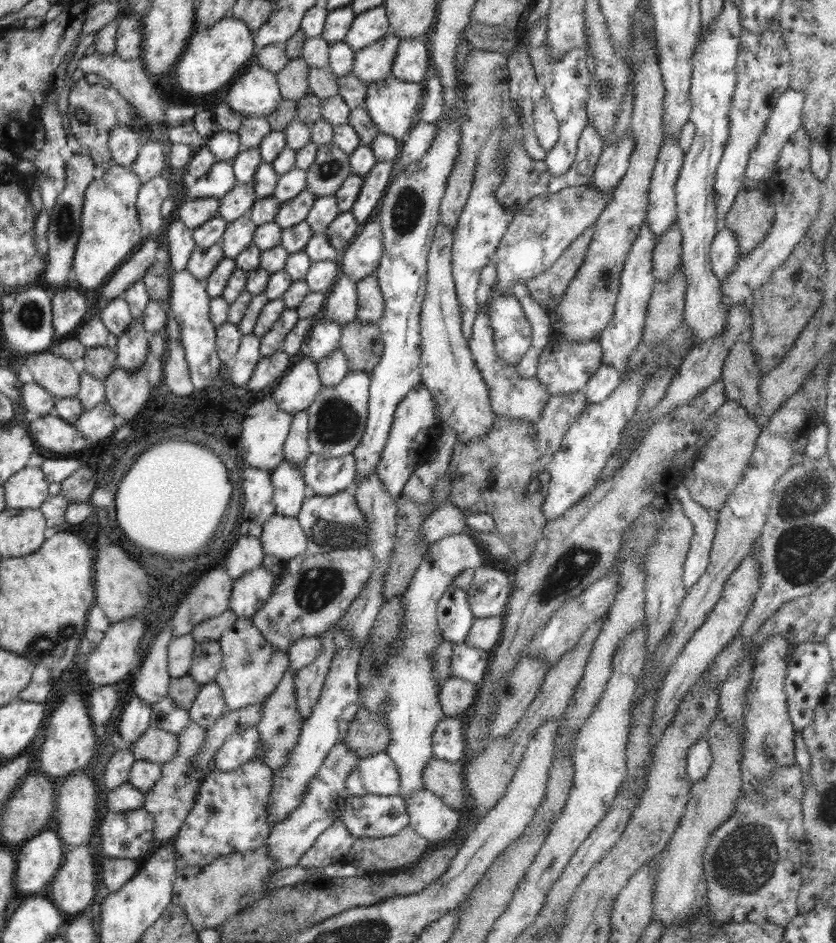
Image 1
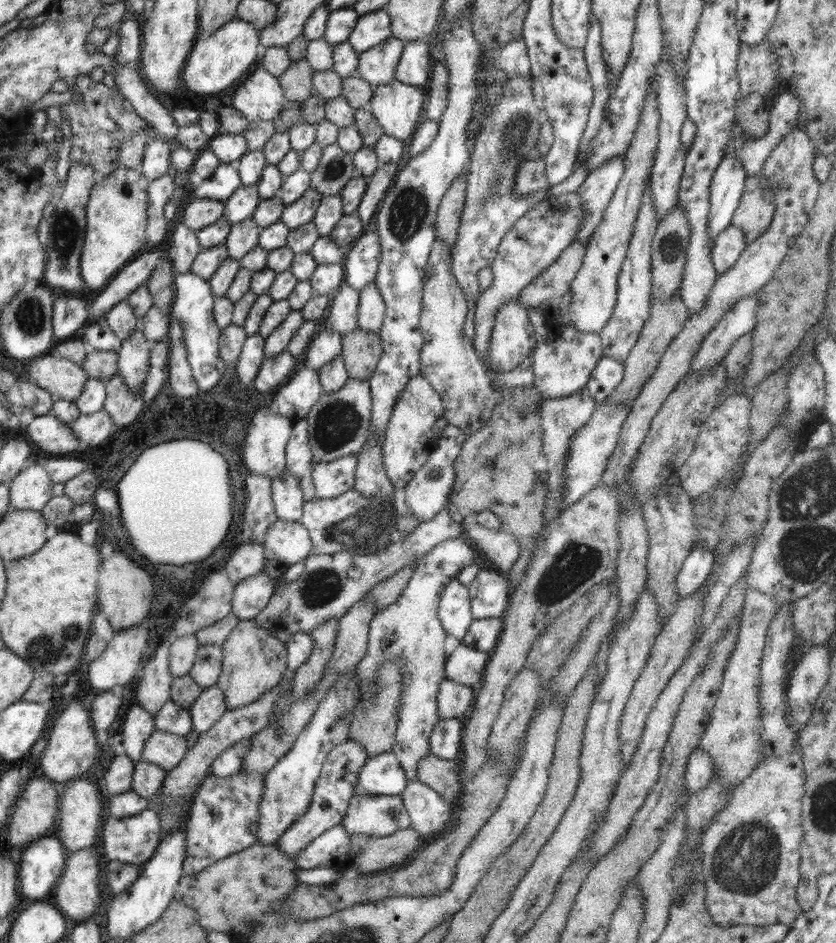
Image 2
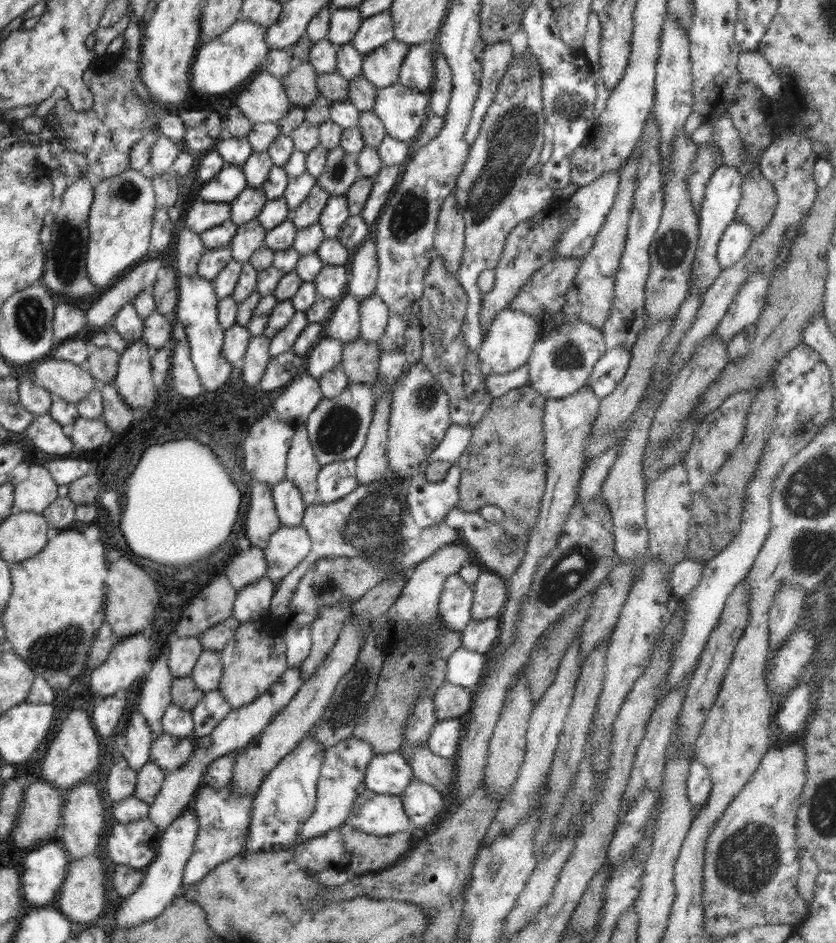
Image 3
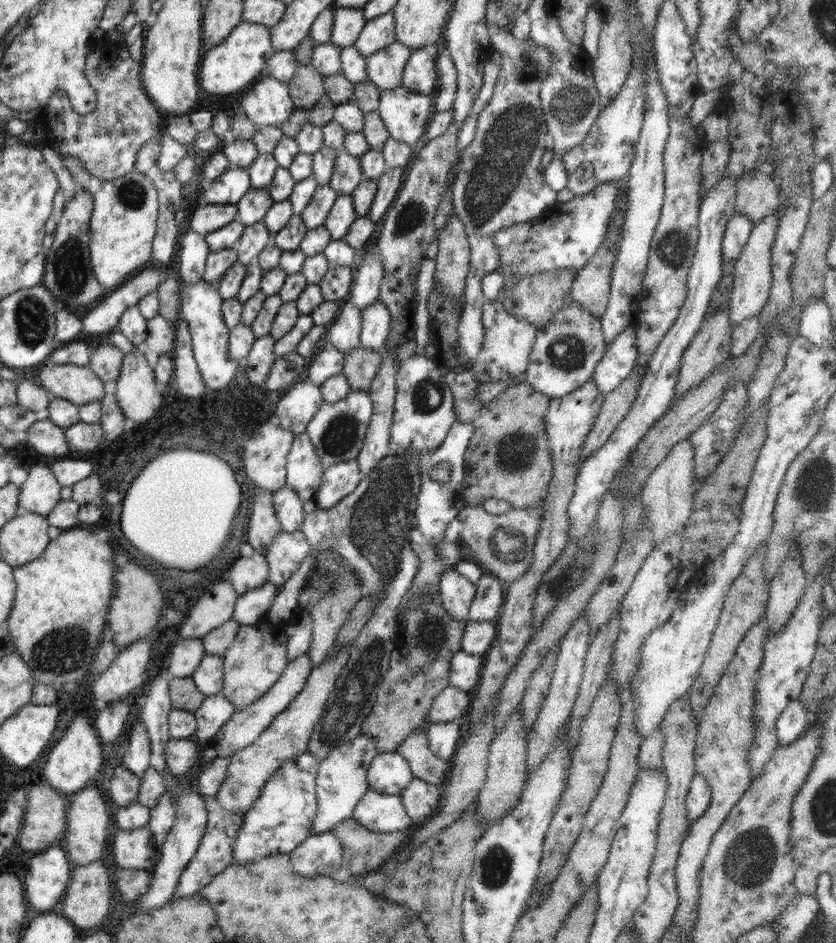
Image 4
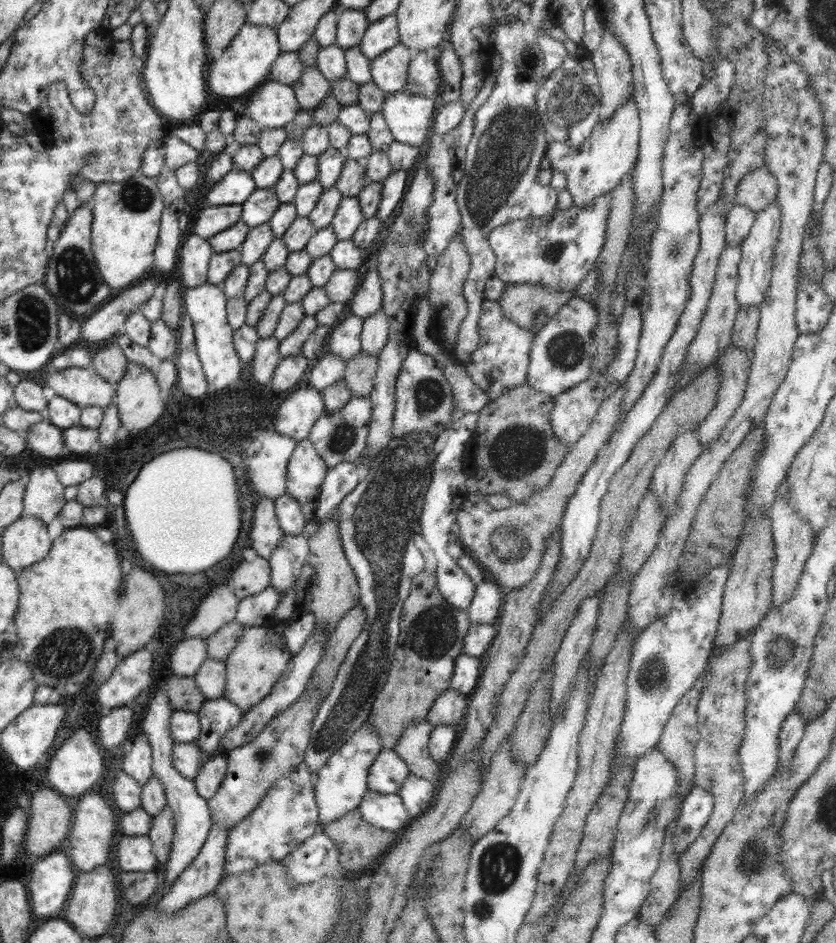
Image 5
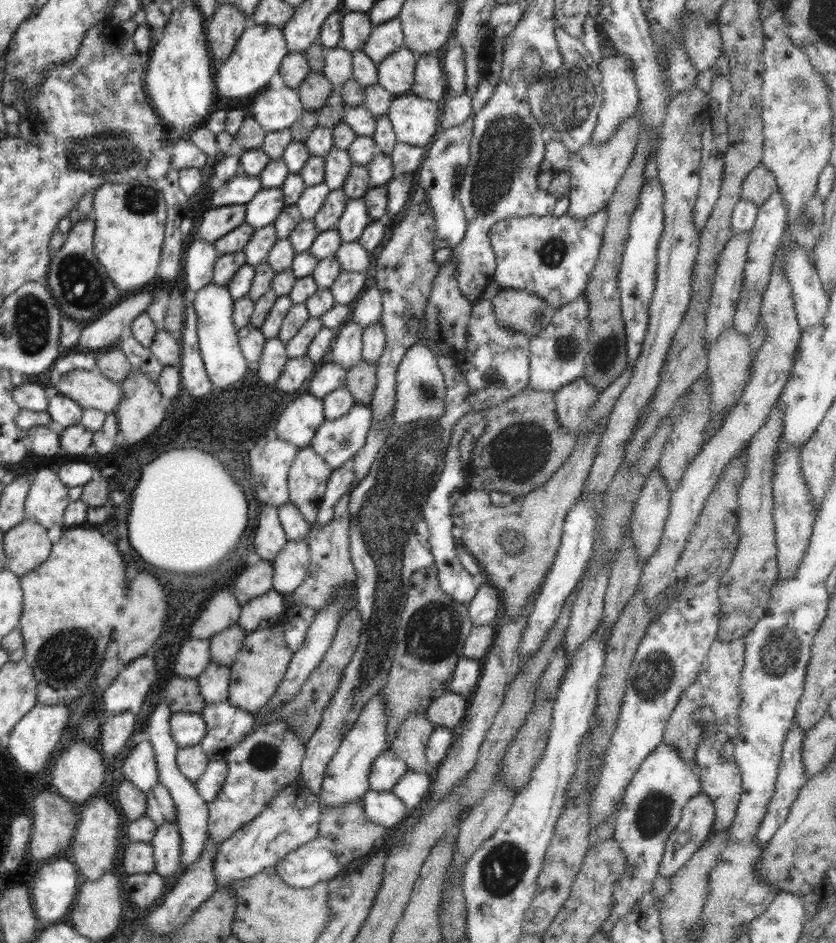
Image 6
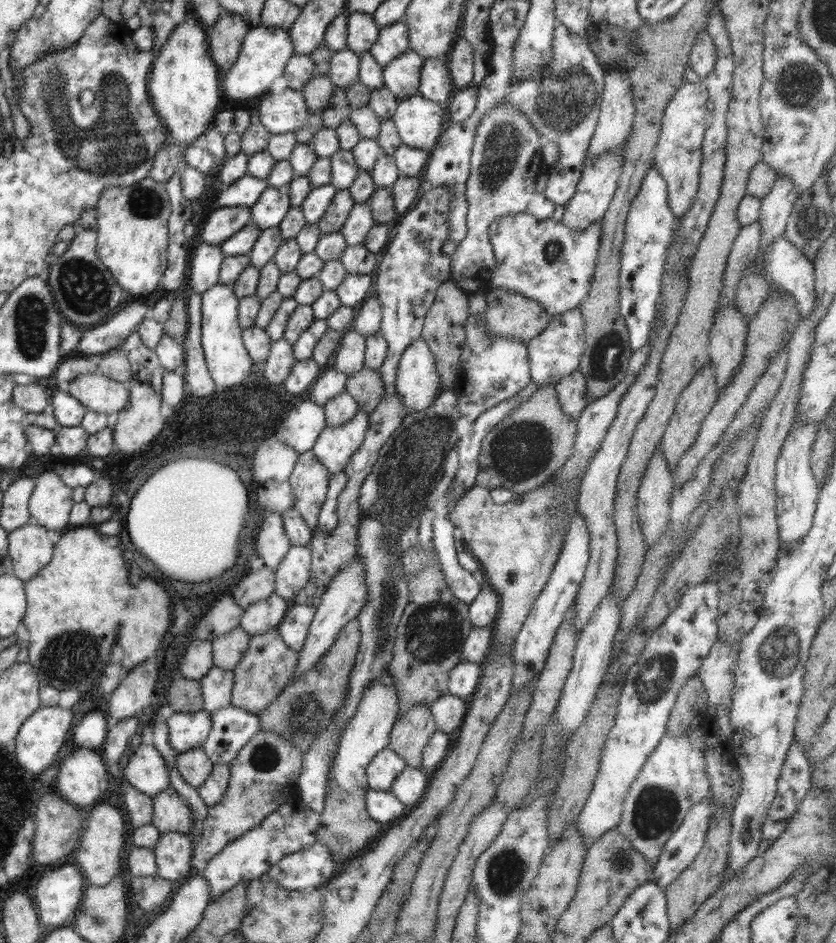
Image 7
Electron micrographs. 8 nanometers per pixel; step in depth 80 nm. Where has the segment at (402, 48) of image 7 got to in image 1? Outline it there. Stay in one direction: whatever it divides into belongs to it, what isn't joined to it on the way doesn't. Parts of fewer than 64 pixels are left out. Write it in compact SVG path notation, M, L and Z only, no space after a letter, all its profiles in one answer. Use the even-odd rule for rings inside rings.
M383 5L361 13L355 16L350 30L342 41L342 44L350 46L354 51L367 47L382 36L389 34L389 21Z

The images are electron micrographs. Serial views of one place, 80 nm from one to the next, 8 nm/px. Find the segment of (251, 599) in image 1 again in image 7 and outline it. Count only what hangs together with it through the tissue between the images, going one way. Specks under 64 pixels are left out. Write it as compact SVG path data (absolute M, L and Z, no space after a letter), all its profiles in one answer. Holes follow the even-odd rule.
M272 593L266 600L259 600L243 610L239 626L250 636L276 629L286 614L287 600Z

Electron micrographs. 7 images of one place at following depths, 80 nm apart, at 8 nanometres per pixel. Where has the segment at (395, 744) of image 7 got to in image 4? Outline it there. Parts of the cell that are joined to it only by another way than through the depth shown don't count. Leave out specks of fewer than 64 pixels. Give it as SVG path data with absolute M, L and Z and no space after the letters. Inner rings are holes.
M428 727L418 728L410 733L398 746L396 753L408 762L414 777L442 787L448 779L451 763L440 760L429 750L426 735Z

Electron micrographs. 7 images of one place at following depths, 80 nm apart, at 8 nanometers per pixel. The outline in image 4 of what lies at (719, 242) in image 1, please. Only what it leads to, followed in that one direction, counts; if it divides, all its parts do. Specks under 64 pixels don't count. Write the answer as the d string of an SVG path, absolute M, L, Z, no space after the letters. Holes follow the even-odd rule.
M735 213L726 224L725 234L722 242L722 260L728 263L729 260L736 262L740 253L746 247L746 241L752 233L753 223L744 215Z

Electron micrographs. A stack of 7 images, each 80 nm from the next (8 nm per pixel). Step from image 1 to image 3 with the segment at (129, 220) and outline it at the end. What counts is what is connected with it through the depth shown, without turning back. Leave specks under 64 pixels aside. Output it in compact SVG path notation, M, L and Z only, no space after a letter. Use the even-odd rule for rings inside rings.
M128 169L116 176L101 179L93 188L86 250L86 271L97 288L109 288L126 272L144 262L150 249L150 232L156 206L155 192L147 171Z

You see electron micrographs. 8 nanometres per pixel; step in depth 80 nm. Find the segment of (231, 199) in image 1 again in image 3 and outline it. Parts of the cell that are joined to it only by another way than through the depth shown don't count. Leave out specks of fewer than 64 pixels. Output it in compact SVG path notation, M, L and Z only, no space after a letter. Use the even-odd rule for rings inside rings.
M246 187L230 202L230 221L236 225L247 224L256 220L268 202L261 187Z

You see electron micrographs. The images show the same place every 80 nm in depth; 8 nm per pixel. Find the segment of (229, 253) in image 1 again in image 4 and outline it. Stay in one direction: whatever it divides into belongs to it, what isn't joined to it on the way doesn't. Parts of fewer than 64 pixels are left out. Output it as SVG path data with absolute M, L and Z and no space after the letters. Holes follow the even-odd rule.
M262 221L246 225L240 240L232 248L236 251L238 263L244 266L251 264L257 258L259 252L266 248L271 236Z

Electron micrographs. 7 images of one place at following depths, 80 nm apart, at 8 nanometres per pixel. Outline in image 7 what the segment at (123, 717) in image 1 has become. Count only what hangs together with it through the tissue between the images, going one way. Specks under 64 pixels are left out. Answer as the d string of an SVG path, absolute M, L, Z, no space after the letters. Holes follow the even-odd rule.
M142 744L130 756L122 775L127 784L152 798L170 787L168 763L153 744Z

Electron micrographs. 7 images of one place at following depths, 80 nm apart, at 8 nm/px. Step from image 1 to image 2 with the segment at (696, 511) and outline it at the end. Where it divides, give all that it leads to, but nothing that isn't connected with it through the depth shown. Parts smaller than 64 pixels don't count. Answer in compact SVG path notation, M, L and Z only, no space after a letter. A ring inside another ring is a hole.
M696 545L683 562L676 579L679 598L693 595L709 578L713 568L713 552L708 547Z

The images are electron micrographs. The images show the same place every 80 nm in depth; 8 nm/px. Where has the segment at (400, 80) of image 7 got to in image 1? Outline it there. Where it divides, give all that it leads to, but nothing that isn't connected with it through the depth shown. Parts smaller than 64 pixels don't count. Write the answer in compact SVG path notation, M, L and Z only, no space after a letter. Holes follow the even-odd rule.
M389 33L375 43L355 51L350 74L366 83L377 83L387 79L392 72L399 42L397 36Z

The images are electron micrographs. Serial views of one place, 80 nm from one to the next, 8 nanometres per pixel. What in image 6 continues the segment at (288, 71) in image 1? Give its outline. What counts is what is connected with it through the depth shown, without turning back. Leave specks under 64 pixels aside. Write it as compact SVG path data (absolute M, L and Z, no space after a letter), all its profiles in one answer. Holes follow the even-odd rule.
M311 70L297 86L296 91L305 110L317 112L325 105L334 89L334 85L322 72Z

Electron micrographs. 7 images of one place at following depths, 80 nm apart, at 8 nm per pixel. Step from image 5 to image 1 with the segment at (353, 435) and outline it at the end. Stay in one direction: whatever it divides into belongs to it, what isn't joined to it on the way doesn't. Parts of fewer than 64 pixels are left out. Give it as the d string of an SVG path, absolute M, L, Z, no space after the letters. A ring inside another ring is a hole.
M348 371L336 386L323 386L307 408L309 420L308 444L312 455L326 458L350 458L364 434L369 407L370 374Z

